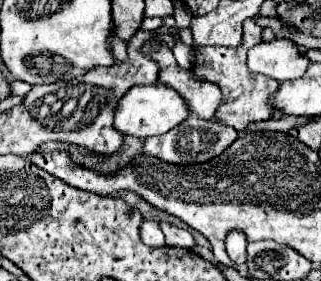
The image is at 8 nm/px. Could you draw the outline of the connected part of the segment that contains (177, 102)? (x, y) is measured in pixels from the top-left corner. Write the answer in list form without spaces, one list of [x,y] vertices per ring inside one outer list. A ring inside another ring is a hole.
[[[150,84],[150,86],[134,86],[130,88],[122,100],[118,100],[118,106],[114,110],[114,128],[122,134],[136,136],[136,138],[148,138],[156,134],[166,134],[170,128],[186,120],[188,116],[186,102],[164,84]]]

